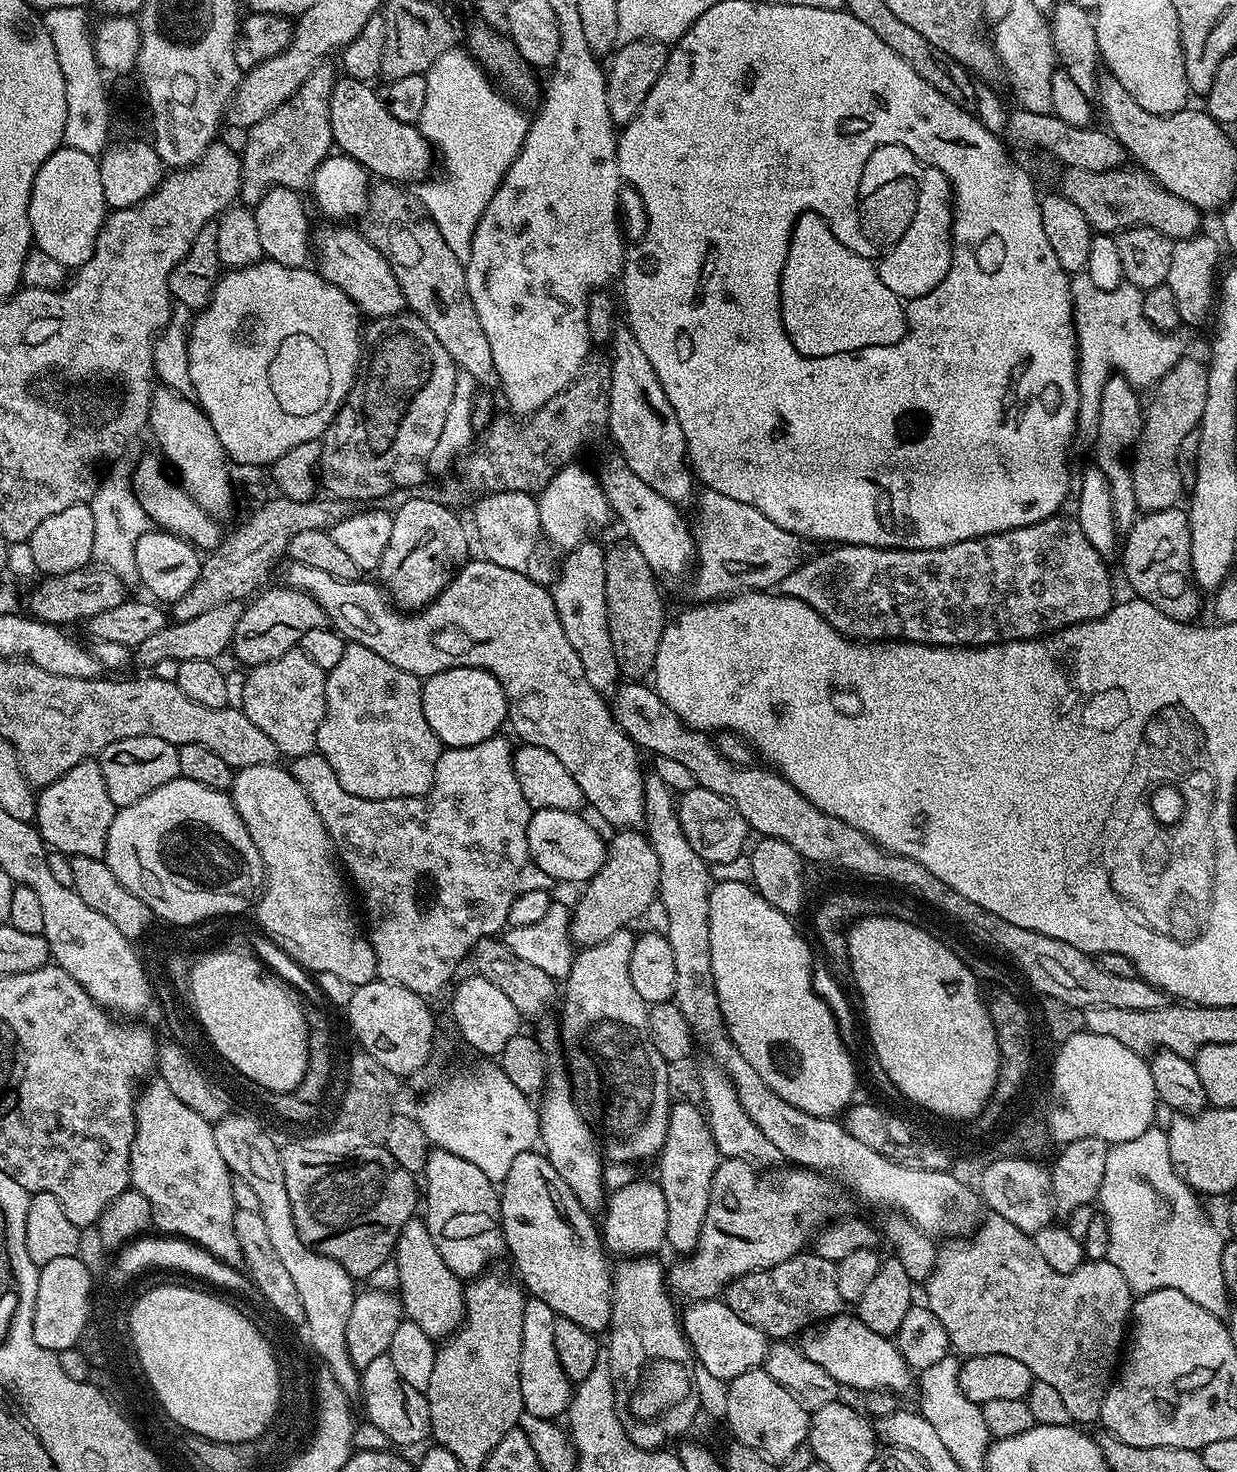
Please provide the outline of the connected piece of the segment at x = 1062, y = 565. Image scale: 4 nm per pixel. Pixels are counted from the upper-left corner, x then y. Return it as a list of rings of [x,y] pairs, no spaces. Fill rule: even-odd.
[[[1057,514],[1037,524],[1015,528],[1009,532],[999,532],[993,536],[979,536],[977,540],[967,540],[951,544],[945,548],[930,550],[910,550],[909,548],[875,548],[865,544],[842,544],[829,547],[829,552],[821,556],[813,555],[794,574],[787,576],[778,586],[786,596],[793,596],[806,602],[830,626],[834,626],[841,634],[849,638],[863,638],[868,642],[885,640],[909,640],[915,644],[937,644],[943,648],[967,648],[982,644],[1002,644],[1006,640],[1031,640],[1038,636],[1059,632],[1061,628],[1069,628],[1081,624],[1083,620],[1097,620],[1112,609],[1112,576],[1104,565],[1105,557],[1090,542],[1086,542],[1086,534],[1082,534],[1082,526],[1071,515]]]

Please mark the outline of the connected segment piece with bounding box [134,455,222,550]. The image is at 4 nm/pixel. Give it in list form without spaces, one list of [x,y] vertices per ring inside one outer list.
[[[159,455],[148,456],[140,464],[140,473],[134,476],[134,491],[142,510],[157,525],[163,526],[171,531],[174,536],[183,536],[189,544],[200,550],[211,550],[217,548],[222,539],[220,532],[221,521],[215,516],[211,516],[202,506],[193,502],[192,497],[184,491],[183,487],[175,479],[167,480],[163,476],[165,465]]]

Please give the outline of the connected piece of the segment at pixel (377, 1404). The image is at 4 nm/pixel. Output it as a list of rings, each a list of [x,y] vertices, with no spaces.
[[[388,1355],[374,1358],[370,1366],[362,1369],[358,1396],[364,1399],[364,1412],[368,1415],[365,1416],[367,1423],[382,1430],[382,1434],[386,1434],[389,1445],[420,1443],[423,1445],[425,1443],[423,1440],[429,1439],[432,1427],[428,1397],[421,1389],[402,1382],[398,1369],[394,1367],[394,1362],[390,1362]]]

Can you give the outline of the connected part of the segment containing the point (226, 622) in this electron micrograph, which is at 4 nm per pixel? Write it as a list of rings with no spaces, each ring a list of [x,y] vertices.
[[[231,600],[198,614],[198,618],[190,618],[186,622],[165,623],[162,630],[150,634],[150,638],[146,638],[146,642],[142,642],[139,648],[135,649],[135,663],[137,660],[144,670],[151,670],[154,666],[158,666],[158,662],[169,658],[178,661],[190,658],[219,661],[220,655],[224,651],[227,653],[232,647],[232,635],[242,618],[244,609],[245,605],[241,601]]]

